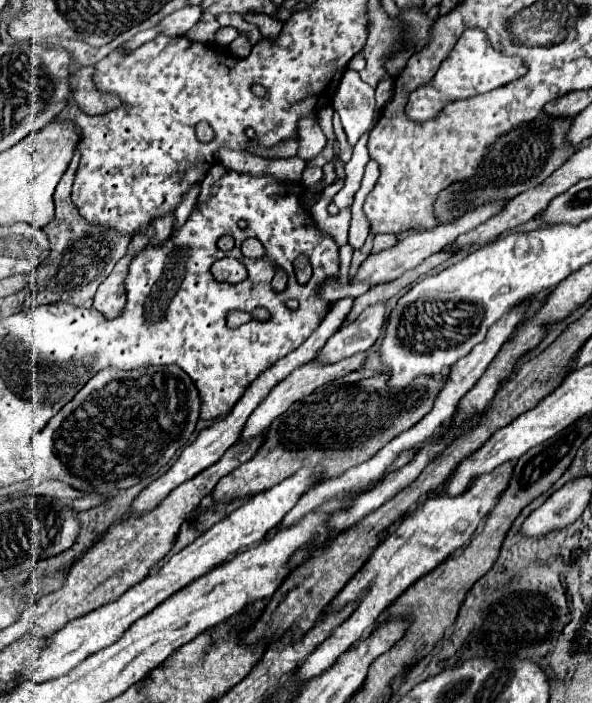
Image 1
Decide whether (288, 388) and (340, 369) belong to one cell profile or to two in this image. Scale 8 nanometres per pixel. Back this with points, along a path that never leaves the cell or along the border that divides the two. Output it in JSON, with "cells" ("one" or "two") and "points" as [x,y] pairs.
{"cells":"one","points":[[287,385]]}

